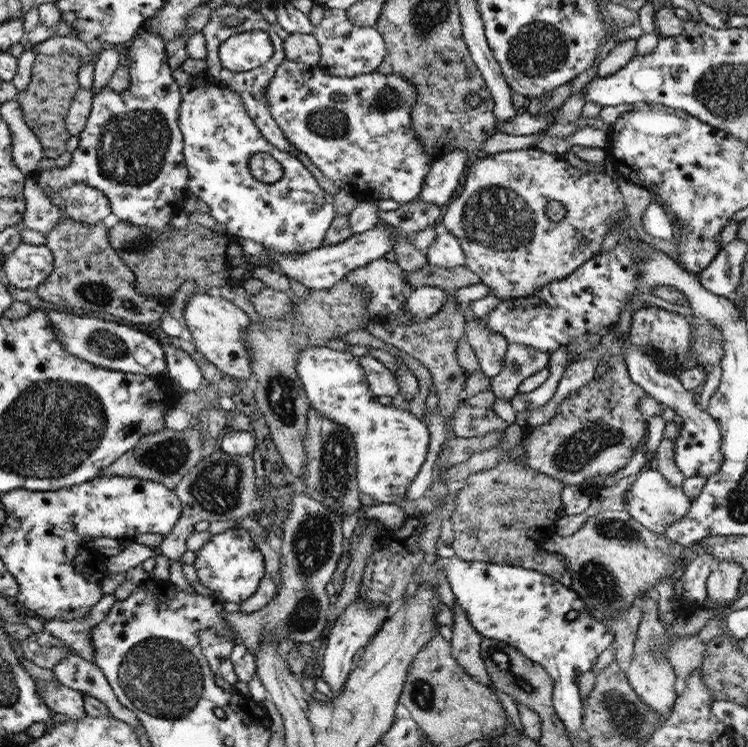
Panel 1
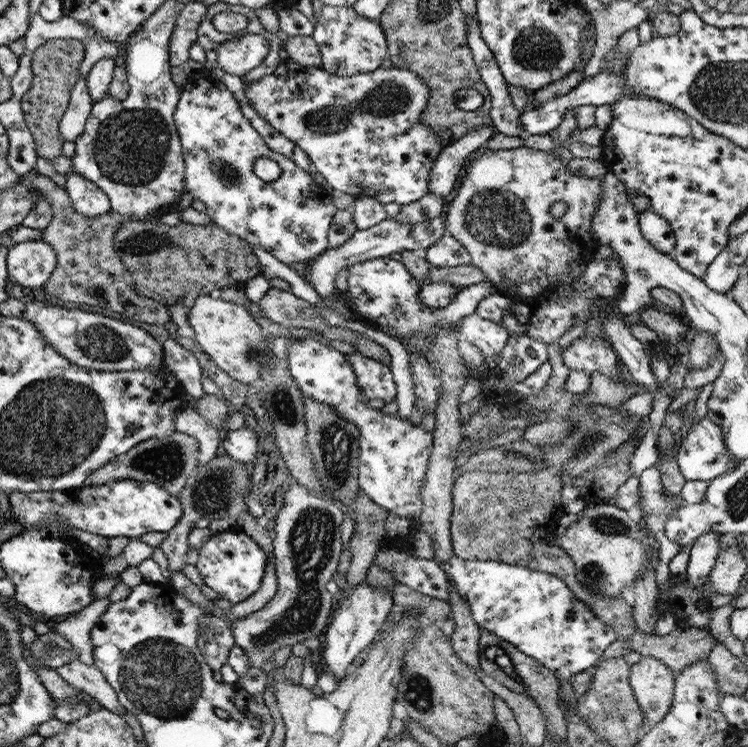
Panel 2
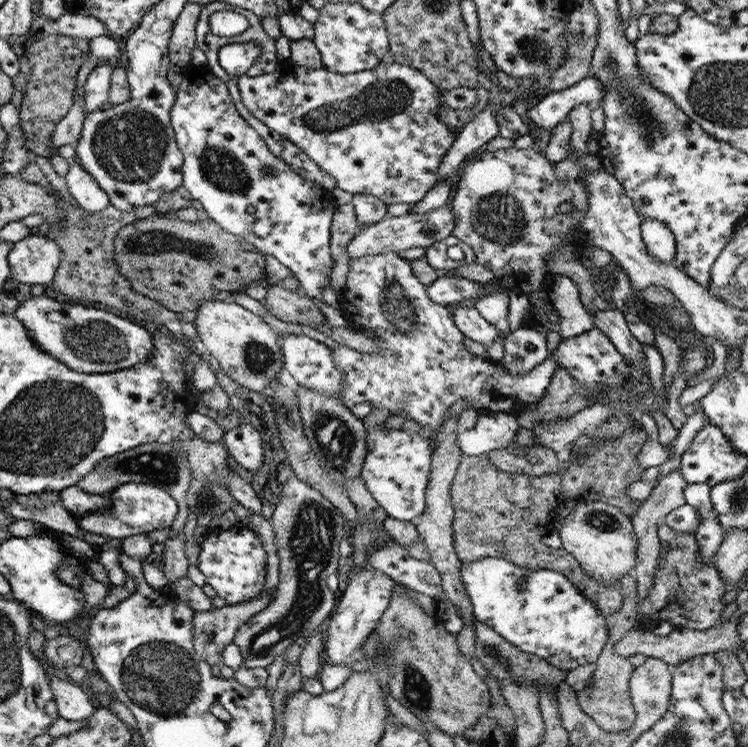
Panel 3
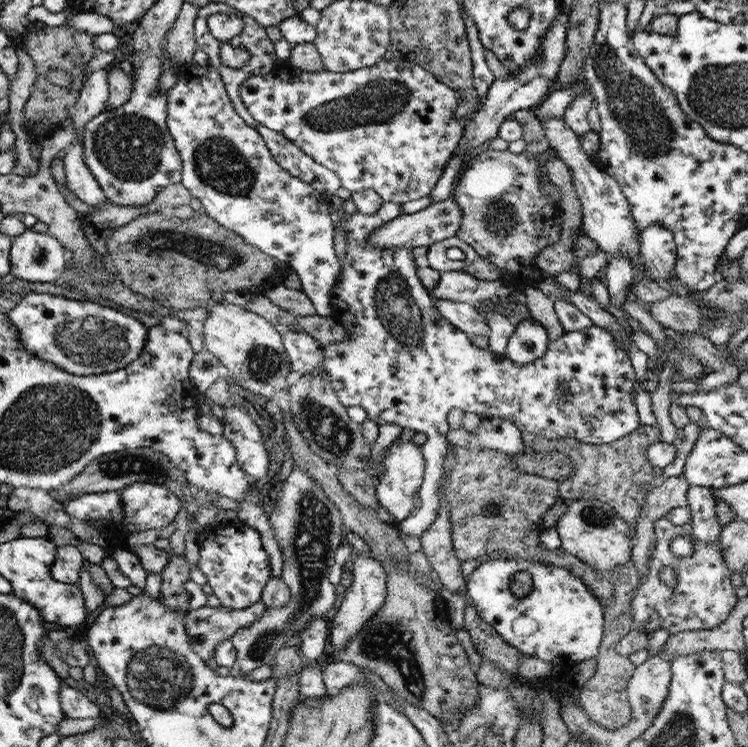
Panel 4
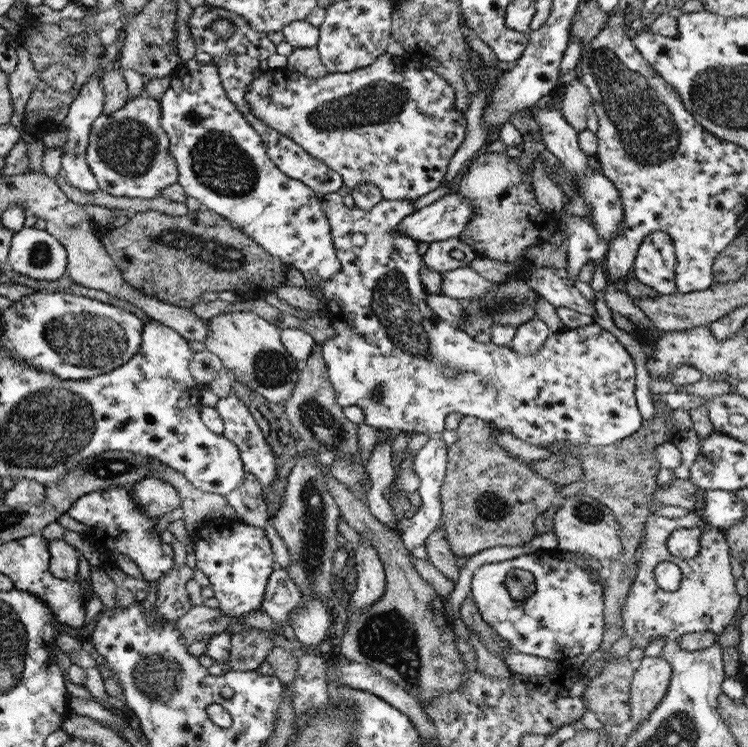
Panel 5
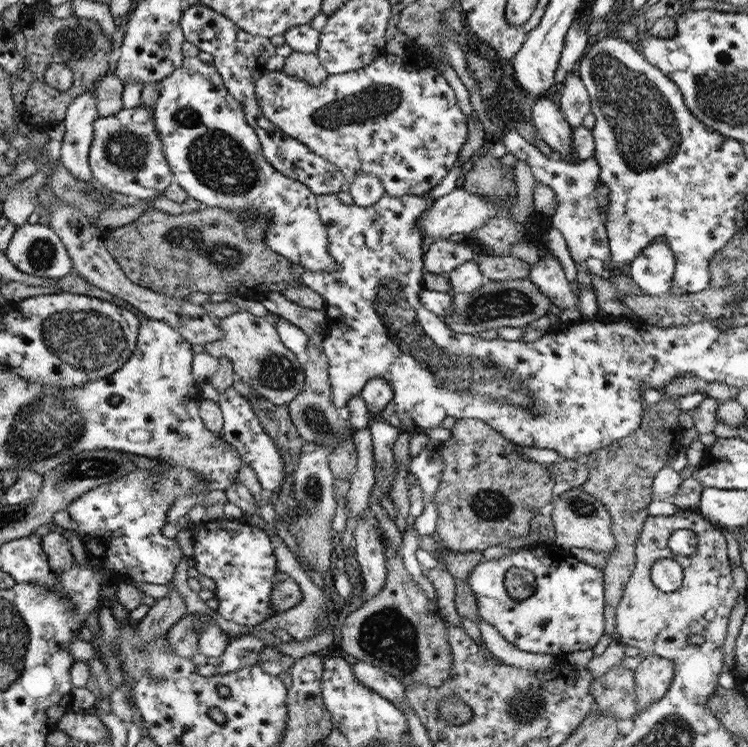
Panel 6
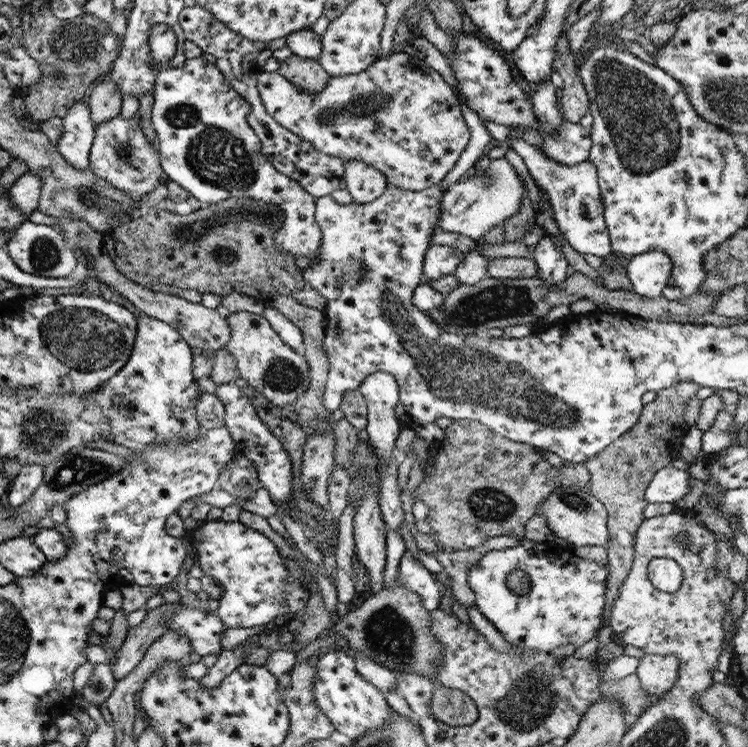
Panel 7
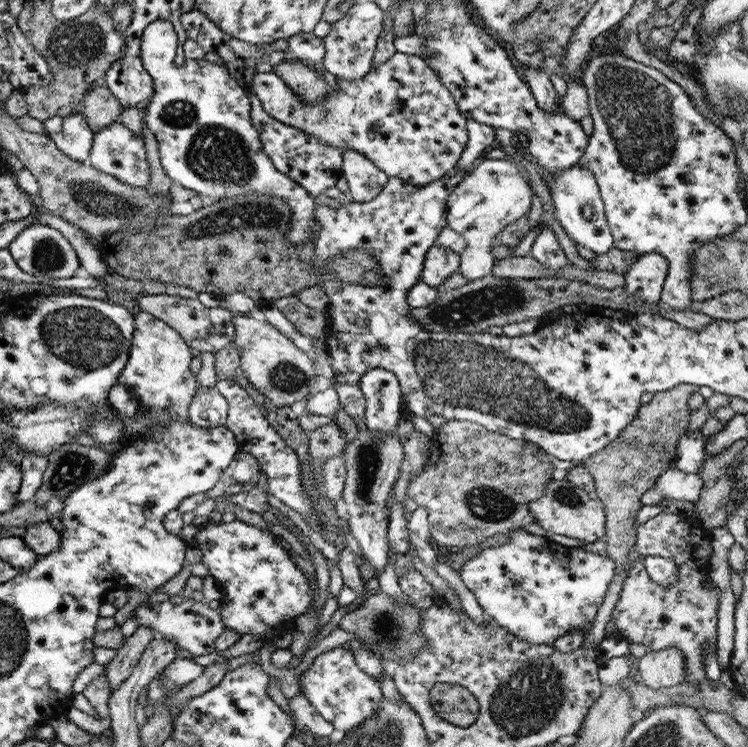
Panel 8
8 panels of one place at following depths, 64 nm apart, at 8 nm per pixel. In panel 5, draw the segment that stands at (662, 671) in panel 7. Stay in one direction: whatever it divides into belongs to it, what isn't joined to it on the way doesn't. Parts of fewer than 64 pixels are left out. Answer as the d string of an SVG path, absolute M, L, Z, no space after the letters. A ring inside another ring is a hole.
M660 656L645 657L635 665L629 692L634 730L662 702L671 681L671 674L670 663Z

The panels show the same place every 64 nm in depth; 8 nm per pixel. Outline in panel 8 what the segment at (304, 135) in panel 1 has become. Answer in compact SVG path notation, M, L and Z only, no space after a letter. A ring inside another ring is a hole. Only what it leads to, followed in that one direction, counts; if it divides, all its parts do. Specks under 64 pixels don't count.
M394 53L388 60L372 67L363 77L338 79L335 89L326 93L318 106L308 106L273 71L255 73L251 87L264 112L282 124L298 128L312 135L326 147L352 149L382 170L389 178L398 179L414 187L426 186L454 170L468 141L467 120L458 112L455 98L430 68L424 58L414 54Z

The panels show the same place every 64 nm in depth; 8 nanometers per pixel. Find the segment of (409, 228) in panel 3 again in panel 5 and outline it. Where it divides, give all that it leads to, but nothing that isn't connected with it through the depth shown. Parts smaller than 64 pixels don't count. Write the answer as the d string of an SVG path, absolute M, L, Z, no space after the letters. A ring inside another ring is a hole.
M459 194L442 196L432 204L414 211L397 230L420 243L434 243L458 237L470 222L473 206Z

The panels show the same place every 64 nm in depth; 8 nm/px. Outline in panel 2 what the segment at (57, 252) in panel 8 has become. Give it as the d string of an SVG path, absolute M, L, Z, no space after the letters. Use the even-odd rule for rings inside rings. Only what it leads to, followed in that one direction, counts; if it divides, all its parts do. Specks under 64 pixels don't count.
M44 241L20 242L8 252L7 273L10 281L38 289L46 284L56 263L56 251Z

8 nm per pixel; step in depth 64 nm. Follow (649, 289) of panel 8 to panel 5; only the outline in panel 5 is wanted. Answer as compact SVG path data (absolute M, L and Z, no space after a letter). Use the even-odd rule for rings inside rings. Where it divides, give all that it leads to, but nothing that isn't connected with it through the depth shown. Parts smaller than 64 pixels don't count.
M657 230L647 234L638 248L632 276L642 284L656 289L657 294L676 293L675 269L678 263L674 245L667 232Z

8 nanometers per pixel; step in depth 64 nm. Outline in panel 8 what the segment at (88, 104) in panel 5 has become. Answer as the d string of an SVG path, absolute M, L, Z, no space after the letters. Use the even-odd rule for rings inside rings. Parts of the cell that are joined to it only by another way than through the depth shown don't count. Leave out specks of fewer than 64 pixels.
M76 112L74 116L64 118L62 132L58 132L58 134L47 134L44 122L29 115L18 118L17 123L18 126L22 127L22 130L36 134L45 134L70 159L82 163L88 161L94 133L88 127L88 122L82 116L82 112Z

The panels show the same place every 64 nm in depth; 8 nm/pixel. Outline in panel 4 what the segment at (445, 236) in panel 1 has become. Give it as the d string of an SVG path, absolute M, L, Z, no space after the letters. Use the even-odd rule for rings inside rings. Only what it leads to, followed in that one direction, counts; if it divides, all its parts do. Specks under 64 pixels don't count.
M456 236L433 243L430 247L428 247L426 257L426 264L440 273L463 270L465 266L468 266L468 264L474 262L474 260L479 259L479 255L476 254L476 252L468 244ZM454 247L459 248L462 252L464 252L466 255L465 260L449 260L447 258L447 250Z

